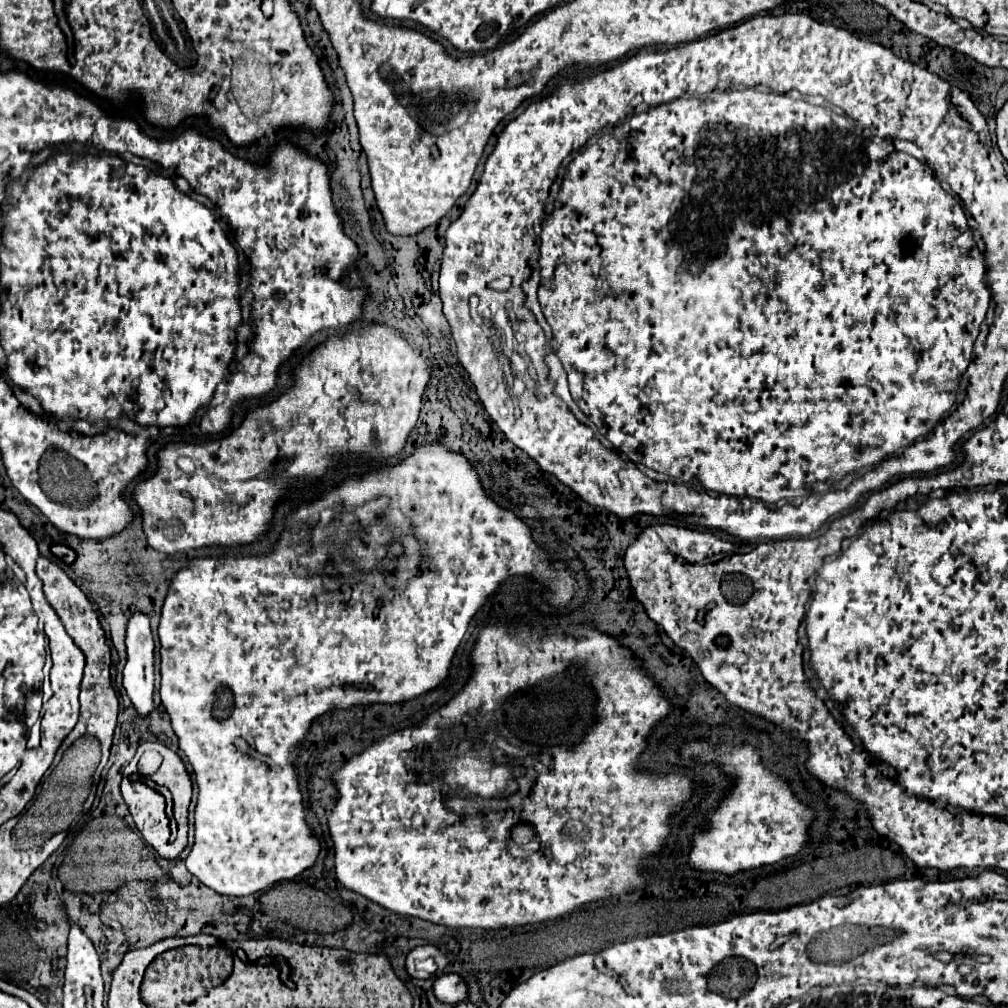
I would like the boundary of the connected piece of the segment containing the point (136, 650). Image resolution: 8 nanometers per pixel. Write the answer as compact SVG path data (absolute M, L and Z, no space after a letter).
M134 611L126 627L128 663L124 667L124 689L136 711L146 717L154 709L154 639L150 619L142 611Z

